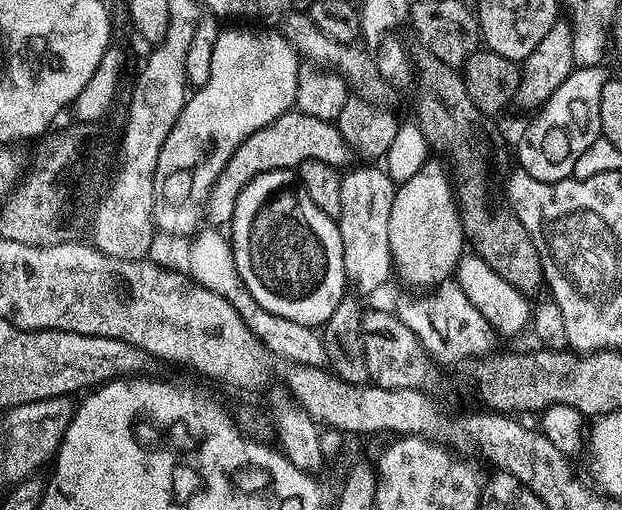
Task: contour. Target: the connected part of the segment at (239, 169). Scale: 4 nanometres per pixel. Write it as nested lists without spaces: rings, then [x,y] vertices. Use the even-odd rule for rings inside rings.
[[[290,109],[263,129],[251,133],[251,137],[247,137],[247,141],[243,141],[239,149],[235,149],[235,153],[219,173],[206,202],[204,214],[210,219],[208,222],[213,225],[232,224],[235,201],[239,201],[239,193],[243,193],[245,186],[259,173],[297,169],[309,159],[326,162],[329,166],[341,169],[346,166],[344,163],[351,159],[351,152],[343,141],[336,122],[319,120],[299,110]]]

